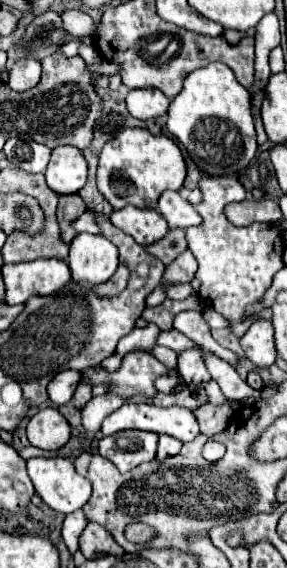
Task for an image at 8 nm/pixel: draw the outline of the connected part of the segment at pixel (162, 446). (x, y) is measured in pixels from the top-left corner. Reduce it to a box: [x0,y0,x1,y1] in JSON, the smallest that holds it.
[156,436,182,460]

